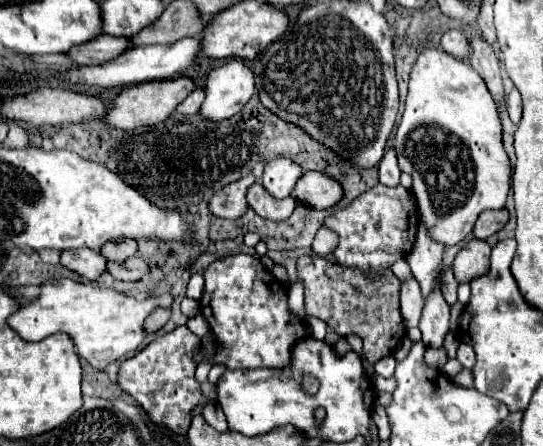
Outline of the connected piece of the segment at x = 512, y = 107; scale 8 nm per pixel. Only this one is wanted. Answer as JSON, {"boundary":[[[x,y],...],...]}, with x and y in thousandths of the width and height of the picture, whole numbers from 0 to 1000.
{"boundary":[[[943,197],[932,215],[932,242],[936,242],[936,256],[939,256],[939,269],[947,278],[958,274],[958,260],[961,260],[961,224],[958,224],[958,206],[950,197]]]}

